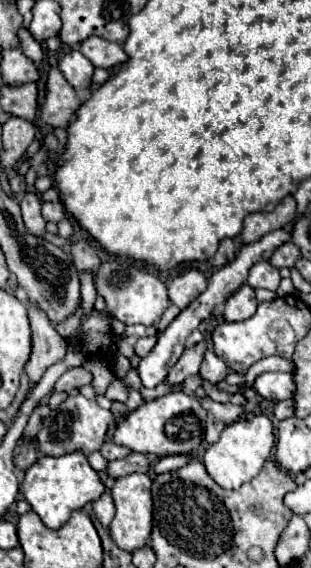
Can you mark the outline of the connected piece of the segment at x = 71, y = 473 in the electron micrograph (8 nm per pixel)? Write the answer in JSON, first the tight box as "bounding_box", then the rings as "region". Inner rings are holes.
{"bounding_box":[22,451,104,529],"region":[[[76,451],[62,457],[40,457],[32,467],[26,469],[22,479],[22,493],[46,527],[60,529],[72,511],[82,509],[90,501],[96,501],[104,493],[104,485],[100,483],[98,473],[90,467],[88,459]]]}

